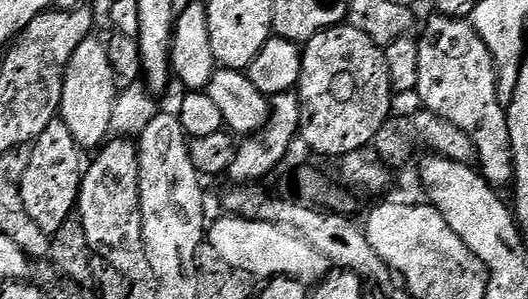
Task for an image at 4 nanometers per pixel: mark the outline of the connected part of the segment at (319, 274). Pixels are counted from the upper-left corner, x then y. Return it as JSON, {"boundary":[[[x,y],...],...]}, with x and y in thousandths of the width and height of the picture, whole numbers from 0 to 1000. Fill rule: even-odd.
{"boundary":[[[419,719],[405,753],[402,742],[394,756],[392,813],[415,839],[415,866],[438,880],[438,893],[453,893],[453,906],[468,906],[481,933],[555,926],[563,940],[600,946],[627,906],[623,870],[612,839],[593,826],[555,766],[521,746]]]}

